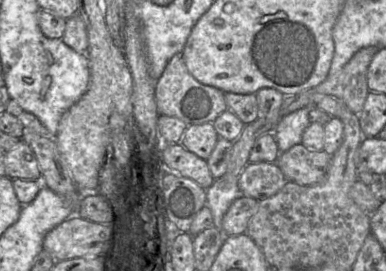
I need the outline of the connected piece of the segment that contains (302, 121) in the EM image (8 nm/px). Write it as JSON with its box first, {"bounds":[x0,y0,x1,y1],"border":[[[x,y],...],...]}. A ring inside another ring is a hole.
{"bounds":[273,107,310,152],"border":[[[308,107],[300,108],[283,116],[273,130],[280,152],[287,151],[293,145],[301,143],[303,131],[310,124]]]}

